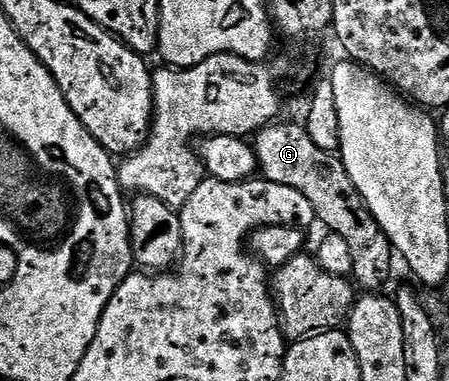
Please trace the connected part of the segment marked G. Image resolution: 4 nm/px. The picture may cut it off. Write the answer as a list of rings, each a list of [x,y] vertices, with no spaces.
[[[271,124],[259,130],[252,142],[261,177],[268,182],[296,188],[296,192],[300,192],[300,196],[312,204],[314,218],[322,221],[329,233],[344,236],[348,253],[352,255],[350,274],[353,285],[362,292],[381,291],[381,286],[390,278],[390,269],[396,263],[396,251],[366,207],[356,184],[352,184],[346,165],[342,163],[341,157],[316,148],[305,125],[278,125]]]

